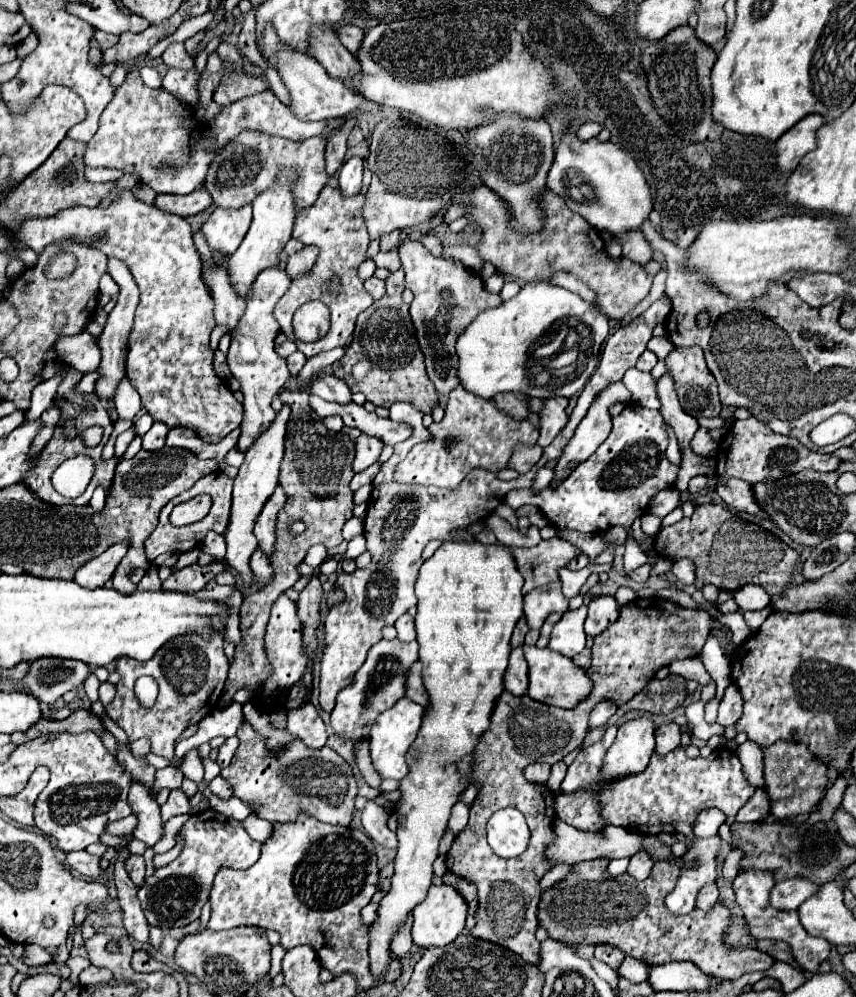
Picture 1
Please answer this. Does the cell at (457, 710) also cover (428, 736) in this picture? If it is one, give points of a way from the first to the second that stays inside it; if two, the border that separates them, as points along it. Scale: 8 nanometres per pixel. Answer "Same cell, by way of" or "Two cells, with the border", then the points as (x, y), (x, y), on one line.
Same cell, by way of (457, 717)

